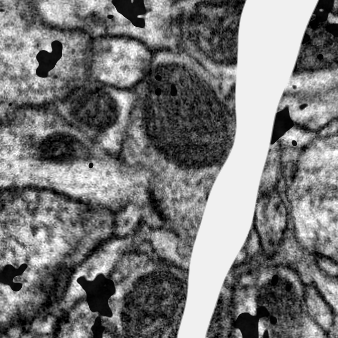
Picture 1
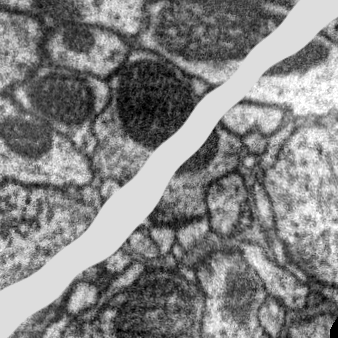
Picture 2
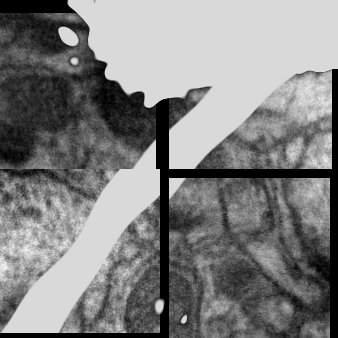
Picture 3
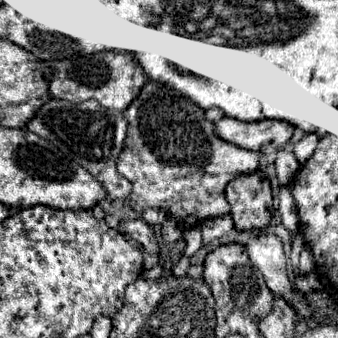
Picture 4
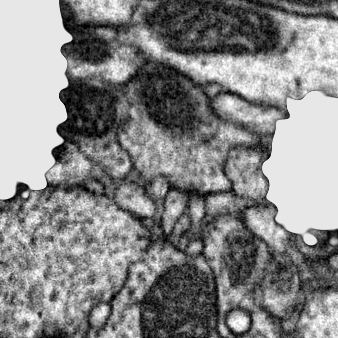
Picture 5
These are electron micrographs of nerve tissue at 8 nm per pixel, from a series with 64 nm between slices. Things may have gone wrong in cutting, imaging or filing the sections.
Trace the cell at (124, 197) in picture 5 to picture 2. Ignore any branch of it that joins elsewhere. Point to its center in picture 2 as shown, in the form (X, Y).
(140, 244)

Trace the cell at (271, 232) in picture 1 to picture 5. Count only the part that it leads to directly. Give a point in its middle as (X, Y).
(250, 167)

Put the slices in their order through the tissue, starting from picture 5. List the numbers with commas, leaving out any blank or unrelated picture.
5, 4, 3, 2, 1

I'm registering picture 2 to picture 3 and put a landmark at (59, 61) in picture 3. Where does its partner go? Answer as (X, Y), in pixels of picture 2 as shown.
(80, 61)

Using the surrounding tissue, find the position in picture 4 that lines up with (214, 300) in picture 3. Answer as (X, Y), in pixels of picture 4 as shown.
(231, 316)

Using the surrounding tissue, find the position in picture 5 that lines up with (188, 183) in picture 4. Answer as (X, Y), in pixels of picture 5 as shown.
(192, 157)

